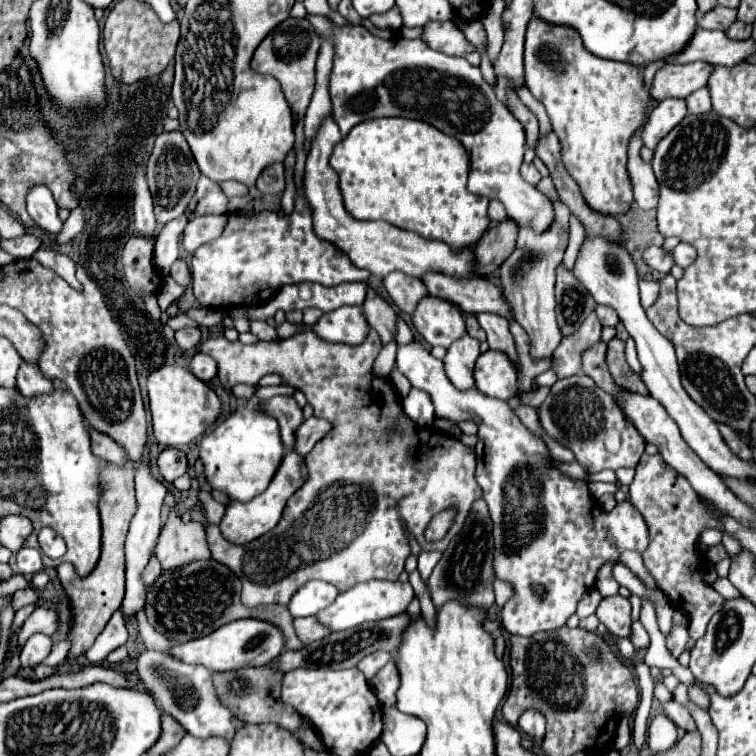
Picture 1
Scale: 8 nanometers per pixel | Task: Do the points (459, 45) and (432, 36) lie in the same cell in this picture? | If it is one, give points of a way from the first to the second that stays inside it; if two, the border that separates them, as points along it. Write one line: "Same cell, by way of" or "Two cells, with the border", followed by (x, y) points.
Same cell, by way of (442, 36)

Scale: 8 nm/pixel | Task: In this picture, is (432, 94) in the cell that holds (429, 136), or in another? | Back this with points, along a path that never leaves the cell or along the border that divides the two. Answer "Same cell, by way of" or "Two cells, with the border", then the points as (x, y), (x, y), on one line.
Two cells, with the border (391, 117), (405, 117), (407, 119), (426, 121), (429, 125), (439, 129), (439, 131), (458, 139), (467, 150)

